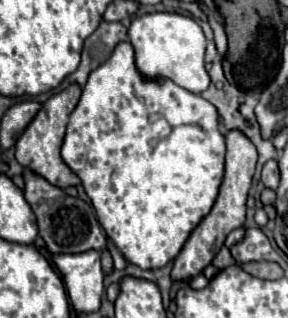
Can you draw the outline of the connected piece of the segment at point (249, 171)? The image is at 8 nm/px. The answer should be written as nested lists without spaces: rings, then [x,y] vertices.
[[[227,131],[225,135],[225,143],[227,143],[227,159],[225,159],[225,175],[223,175],[223,183],[219,187],[219,195],[217,201],[213,205],[213,209],[209,211],[209,215],[203,217],[203,221],[193,229],[193,233],[189,235],[189,239],[185,241],[181,253],[175,257],[173,263],[173,271],[171,277],[177,279],[187,279],[187,277],[195,277],[199,275],[215,257],[215,253],[221,249],[225,237],[237,229],[243,227],[245,223],[245,203],[247,203],[247,191],[251,187],[251,179],[255,173],[255,163],[257,163],[257,149],[255,145],[241,133],[241,131]]]

